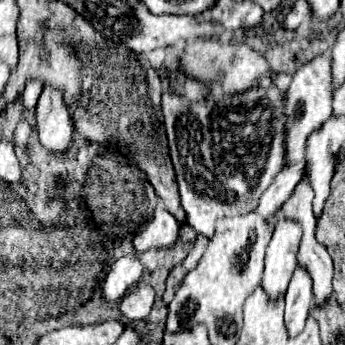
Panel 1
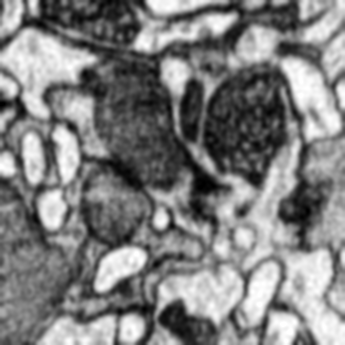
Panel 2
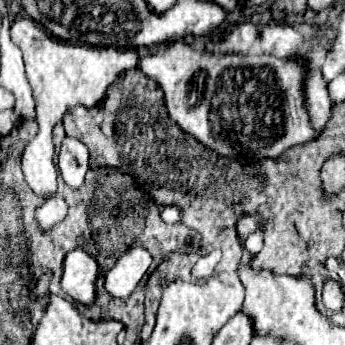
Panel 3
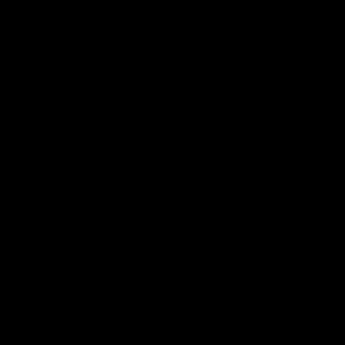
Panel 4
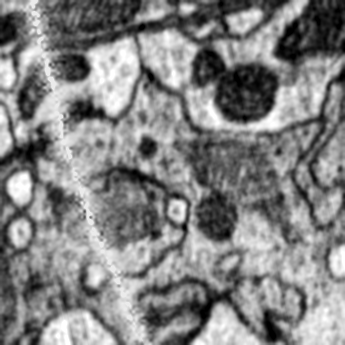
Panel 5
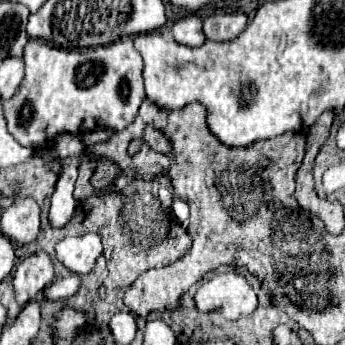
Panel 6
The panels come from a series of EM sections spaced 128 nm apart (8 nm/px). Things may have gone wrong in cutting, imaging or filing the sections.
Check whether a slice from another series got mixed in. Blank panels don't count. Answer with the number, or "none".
none

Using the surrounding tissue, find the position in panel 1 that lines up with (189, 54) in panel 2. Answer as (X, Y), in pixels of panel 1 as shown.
(188, 48)

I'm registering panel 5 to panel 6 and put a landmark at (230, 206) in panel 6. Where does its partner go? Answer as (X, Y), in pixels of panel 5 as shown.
(227, 198)

